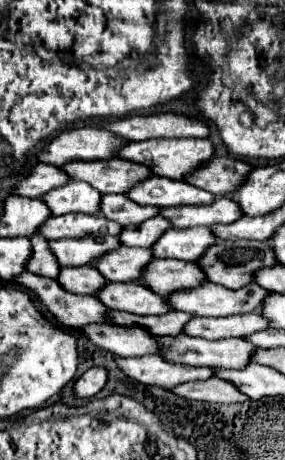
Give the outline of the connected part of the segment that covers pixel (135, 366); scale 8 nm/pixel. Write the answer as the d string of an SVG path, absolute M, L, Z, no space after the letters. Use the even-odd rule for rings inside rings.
M142 355L136 359L116 357L114 361L126 377L142 385L158 385L164 389L172 389L186 381L212 377L210 367L196 369L196 367L186 367L186 365L168 365L166 361L160 361L160 357L156 355Z

